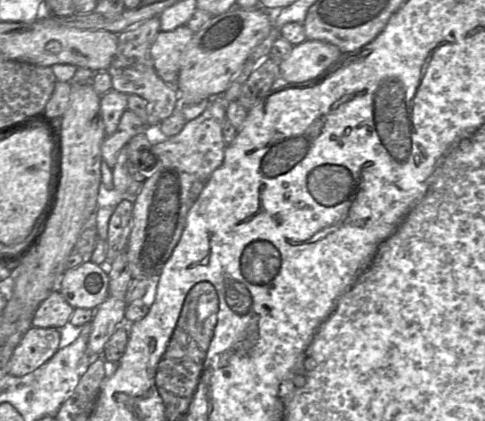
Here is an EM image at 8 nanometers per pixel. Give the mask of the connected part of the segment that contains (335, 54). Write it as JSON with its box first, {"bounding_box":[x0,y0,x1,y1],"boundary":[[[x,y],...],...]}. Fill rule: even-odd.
{"bounding_box":[279,40,342,83],"boundary":[[[305,40],[294,45],[290,54],[279,61],[281,80],[286,83],[303,83],[317,78],[342,55],[341,50],[333,44]]]}

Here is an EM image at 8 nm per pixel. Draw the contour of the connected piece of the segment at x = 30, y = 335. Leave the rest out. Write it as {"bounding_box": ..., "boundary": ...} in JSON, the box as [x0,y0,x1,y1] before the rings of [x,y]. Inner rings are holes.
{"bounding_box":[7,327,59,378],"boundary":[[[30,327],[11,355],[7,374],[21,378],[35,371],[57,352],[59,343],[59,329]]]}

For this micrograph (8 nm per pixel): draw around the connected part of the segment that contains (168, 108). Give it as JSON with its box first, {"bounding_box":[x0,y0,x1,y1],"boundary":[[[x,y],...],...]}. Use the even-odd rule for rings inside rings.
{"bounding_box":[108,16,180,122],"boundary":[[[158,16],[118,34],[117,53],[108,72],[112,78],[112,89],[144,98],[149,103],[150,114],[163,122],[174,112],[180,95],[175,85],[163,81],[154,67],[151,46],[159,32],[160,19]]]}

